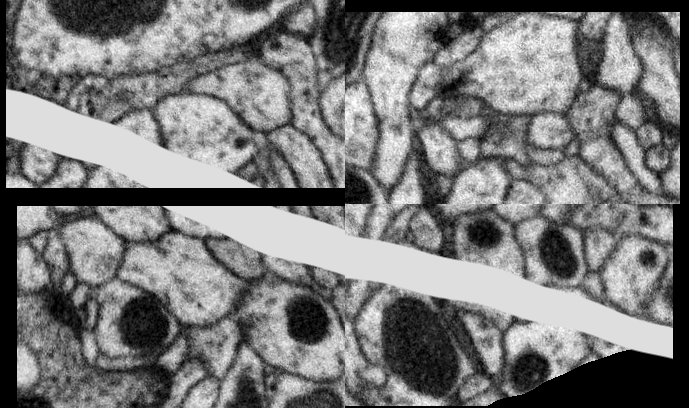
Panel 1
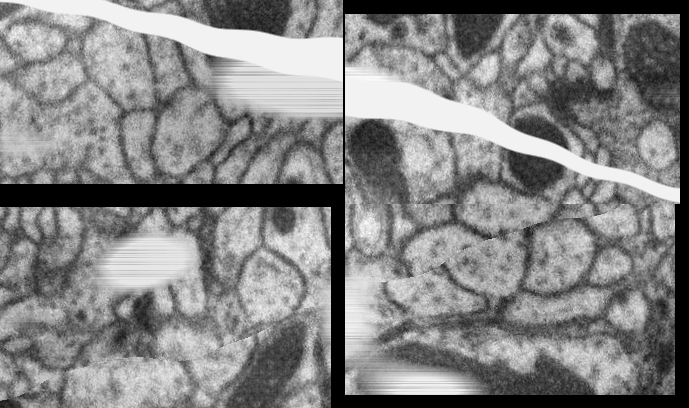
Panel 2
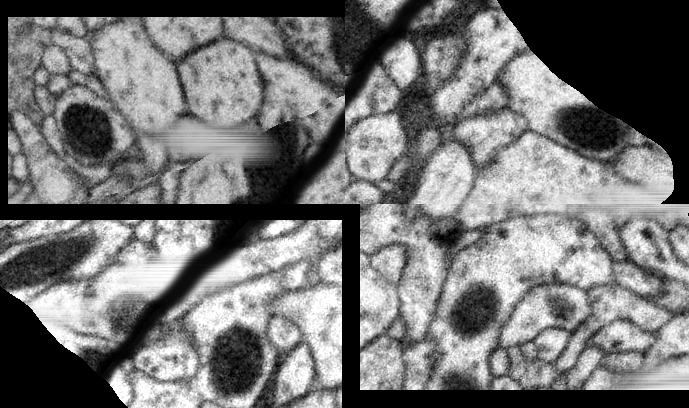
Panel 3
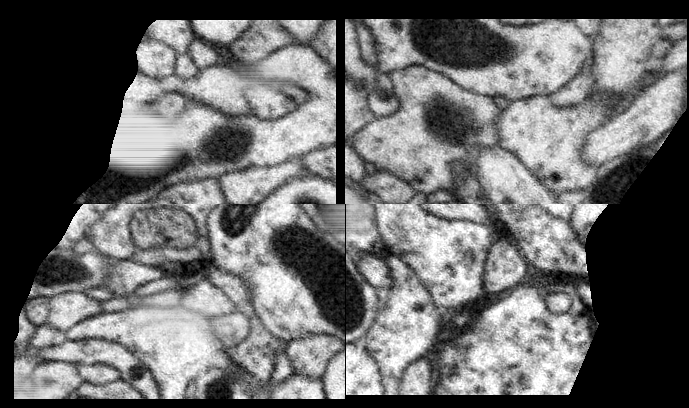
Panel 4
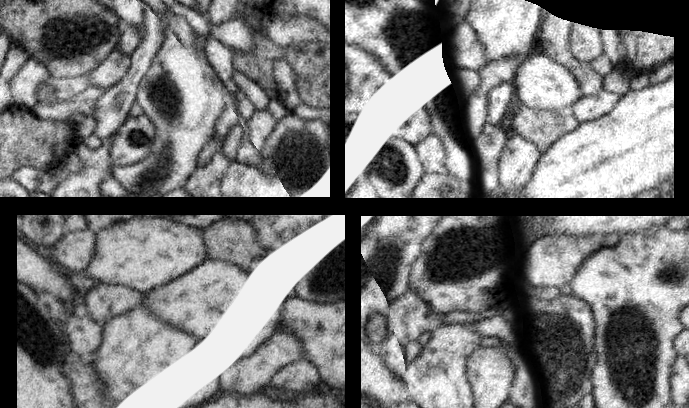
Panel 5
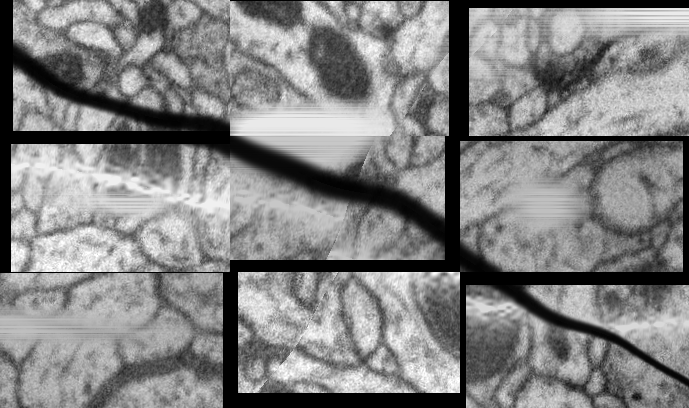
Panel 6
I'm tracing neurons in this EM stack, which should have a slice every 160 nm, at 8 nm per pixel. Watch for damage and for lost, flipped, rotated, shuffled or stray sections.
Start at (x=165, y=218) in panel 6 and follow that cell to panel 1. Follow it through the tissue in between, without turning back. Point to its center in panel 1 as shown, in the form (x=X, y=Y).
(x=238, y=253)

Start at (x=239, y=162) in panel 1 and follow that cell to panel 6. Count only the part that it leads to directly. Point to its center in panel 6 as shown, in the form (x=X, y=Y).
(x=125, y=296)

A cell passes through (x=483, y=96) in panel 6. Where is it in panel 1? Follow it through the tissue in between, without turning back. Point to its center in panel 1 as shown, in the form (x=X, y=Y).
(x=541, y=351)

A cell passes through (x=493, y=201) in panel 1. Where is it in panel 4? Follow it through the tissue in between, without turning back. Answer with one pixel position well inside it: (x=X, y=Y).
(x=202, y=144)

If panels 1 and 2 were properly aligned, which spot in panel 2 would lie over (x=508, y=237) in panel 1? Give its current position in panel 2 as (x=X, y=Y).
(x=148, y=76)

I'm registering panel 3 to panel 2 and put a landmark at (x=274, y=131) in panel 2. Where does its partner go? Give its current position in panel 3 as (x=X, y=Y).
(x=269, y=275)

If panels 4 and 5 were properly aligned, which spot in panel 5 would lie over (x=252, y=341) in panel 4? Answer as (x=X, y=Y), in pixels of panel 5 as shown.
(x=217, y=148)

